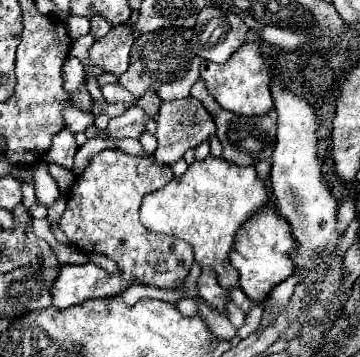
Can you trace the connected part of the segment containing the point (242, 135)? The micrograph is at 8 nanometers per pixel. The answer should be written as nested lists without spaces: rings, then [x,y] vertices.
[[[197,80],[197,82],[193,84],[191,96],[197,98],[197,100],[201,100],[203,106],[209,110],[209,114],[213,116],[213,120],[215,120],[215,124],[217,124],[217,138],[219,138],[219,142],[221,142],[221,146],[223,146],[223,158],[225,158],[225,160],[229,160],[229,162],[233,162],[233,164],[237,164],[237,166],[253,166],[253,164],[257,164],[259,160],[267,160],[267,158],[271,156],[271,152],[273,152],[273,148],[275,148],[275,142],[277,142],[277,136],[275,136],[275,132],[277,132],[277,124],[275,124],[277,112],[275,112],[275,110],[271,110],[269,114],[265,114],[265,116],[261,116],[261,118],[259,118],[259,116],[257,116],[257,118],[255,118],[255,116],[245,118],[245,116],[237,116],[237,114],[225,112],[225,110],[217,104],[217,100],[207,92],[205,80]]]

